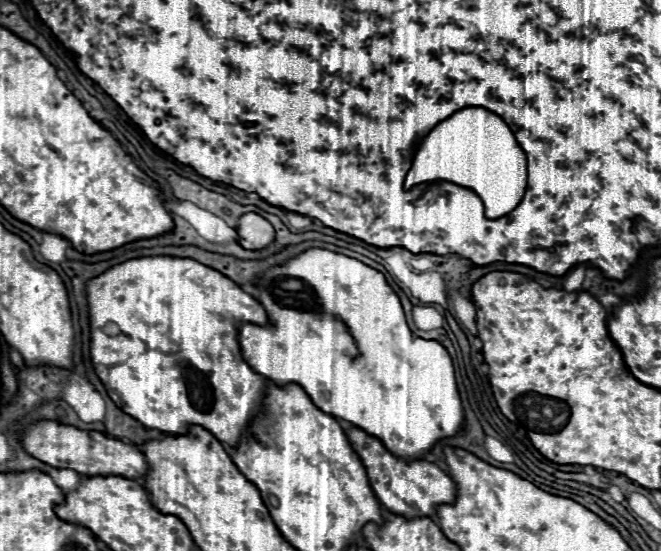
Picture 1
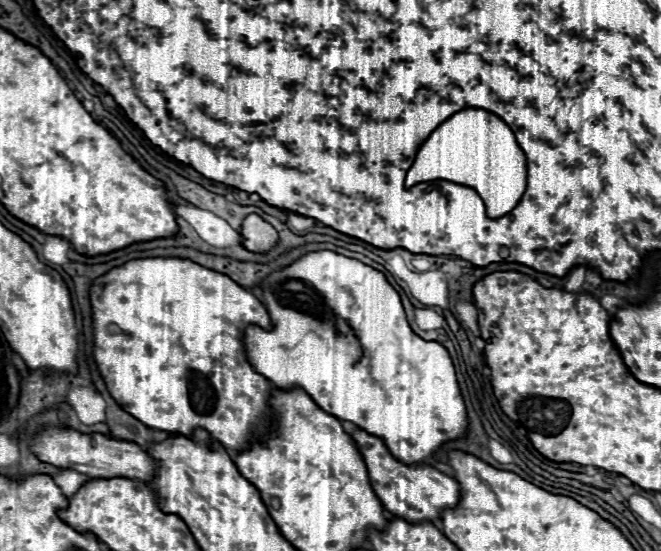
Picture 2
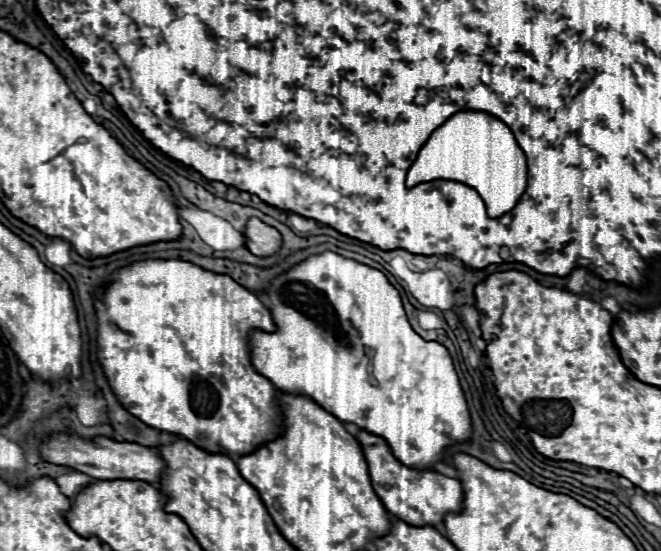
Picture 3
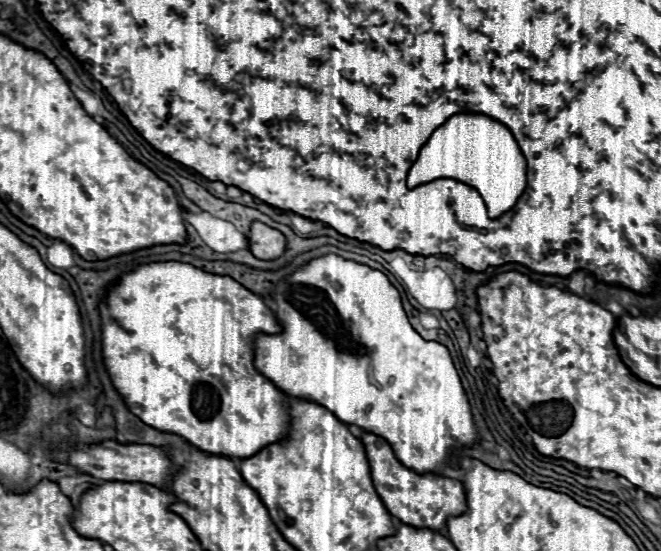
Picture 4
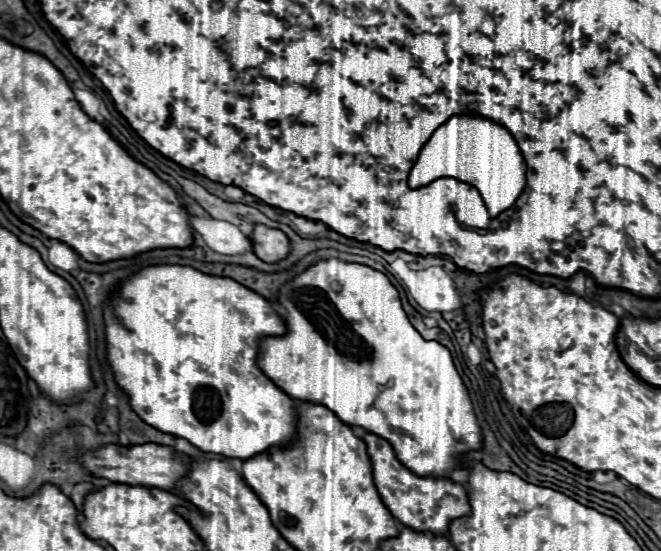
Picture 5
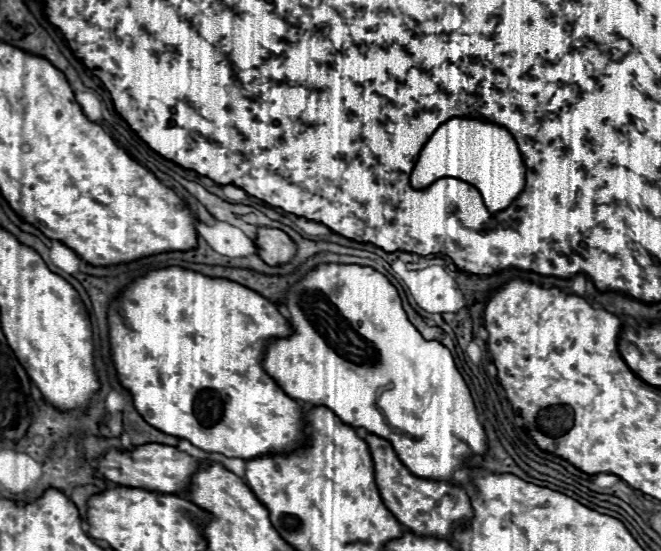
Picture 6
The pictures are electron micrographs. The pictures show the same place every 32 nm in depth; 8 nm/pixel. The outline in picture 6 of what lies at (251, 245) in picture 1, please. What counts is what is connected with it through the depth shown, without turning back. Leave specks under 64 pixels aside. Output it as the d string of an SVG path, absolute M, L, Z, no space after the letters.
M258 228L256 248L258 256L270 266L288 264L296 256L296 244L292 238L276 228Z

